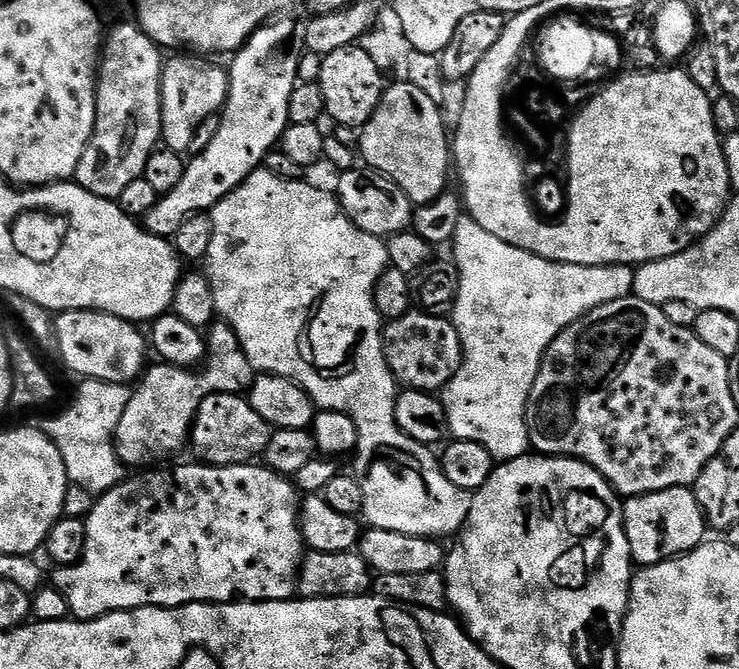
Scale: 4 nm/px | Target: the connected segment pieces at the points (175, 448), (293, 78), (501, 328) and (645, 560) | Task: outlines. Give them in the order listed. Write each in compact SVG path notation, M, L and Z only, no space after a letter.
M216 322L211 325L207 329L206 332L206 355L204 357L203 365L197 367L195 370L189 370L187 368L176 368L173 364L166 364L163 362L156 362L156 365L149 367L147 371L141 375L138 383L135 387L132 388L132 397L130 398L130 402L126 406L126 414L122 414L122 422L118 422L118 426L116 427L116 439L114 441L116 445L116 456L120 459L121 464L127 466L132 470L148 470L153 466L163 465L165 462L163 460L168 460L171 456L176 456L180 451L187 449L190 444L190 437L192 435L192 423L194 422L194 418L198 414L198 410L202 406L202 402L206 398L210 398L211 396L217 396L220 392L234 392L237 394L247 393L248 389L252 386L252 381L254 379L254 373L252 371L252 367L250 366L250 362L246 358L246 354L242 350L242 346L238 342L238 338L234 334L234 330L230 325L225 324L223 322Z
M288 16L276 19L261 24L239 52L231 57L232 68L227 69L228 101L219 113L218 134L214 134L210 146L206 146L202 154L187 161L182 182L159 197L154 210L144 215L142 224L150 234L175 237L186 218L215 208L216 203L226 198L226 194L257 172L279 145L289 125L290 94L294 94L298 83L300 56L296 52L296 44L298 48L302 28Z
M462 214L458 227L450 241L451 259L460 274L460 291L456 293L456 304L452 307L450 319L458 330L464 360L460 372L442 390L442 399L449 433L457 440L478 442L492 456L493 461L507 462L519 456L529 455L526 406L530 390L538 378L544 352L575 320L580 320L598 306L618 302L618 298L633 295L635 271L627 264L607 266L578 266L577 264L555 264L541 256L530 254L521 248L494 238L474 217Z
M671 488L670 490L658 490L654 494L646 494L645 496L629 496L623 501L623 506L624 529L626 530L626 538L630 542L633 565L647 566L661 564L664 560L675 560L676 557L686 556L698 545L705 543L706 521L692 488Z

